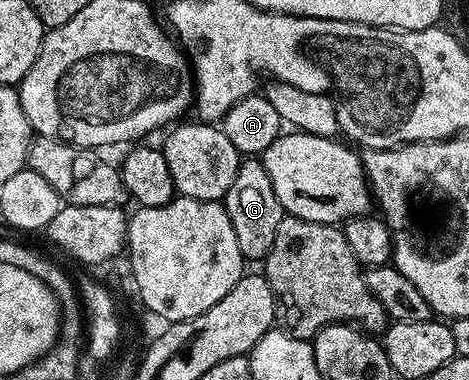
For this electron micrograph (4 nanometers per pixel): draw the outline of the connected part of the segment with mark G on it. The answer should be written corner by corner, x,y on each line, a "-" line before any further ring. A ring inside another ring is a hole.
240,160
237,179
233,179
233,187
229,187
227,196
223,198
221,204
229,215
229,223
233,223
233,235
237,235
237,247
244,262
262,262
273,247
273,235
277,235
277,223
281,223
285,215
273,191
273,183
269,183
269,175
262,160

